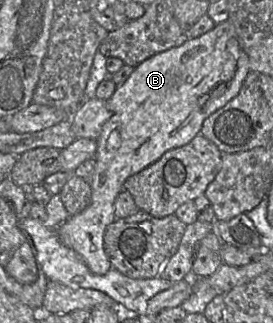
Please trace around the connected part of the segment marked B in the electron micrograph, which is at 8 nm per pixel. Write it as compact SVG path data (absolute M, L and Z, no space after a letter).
M226 20L201 36L144 60L122 85L116 86L113 95L105 101L111 117L95 139L95 165L87 181L91 188L91 202L82 212L69 216L57 229L62 244L75 251L92 273L101 276L112 269L104 251L104 233L106 227L116 219L114 202L123 190L125 180L157 161L166 151L181 147L200 134L204 120L237 96L249 72L248 56L233 24Z

